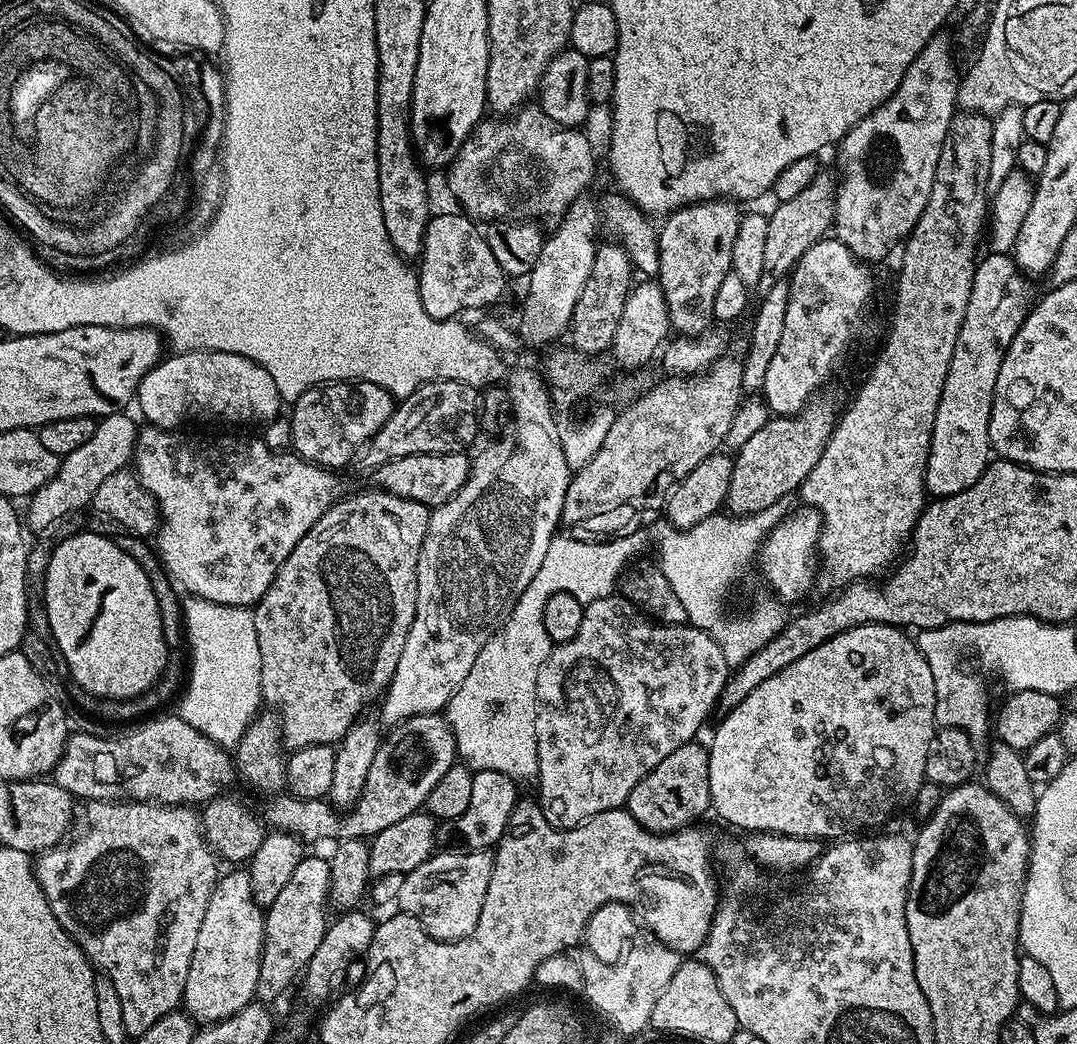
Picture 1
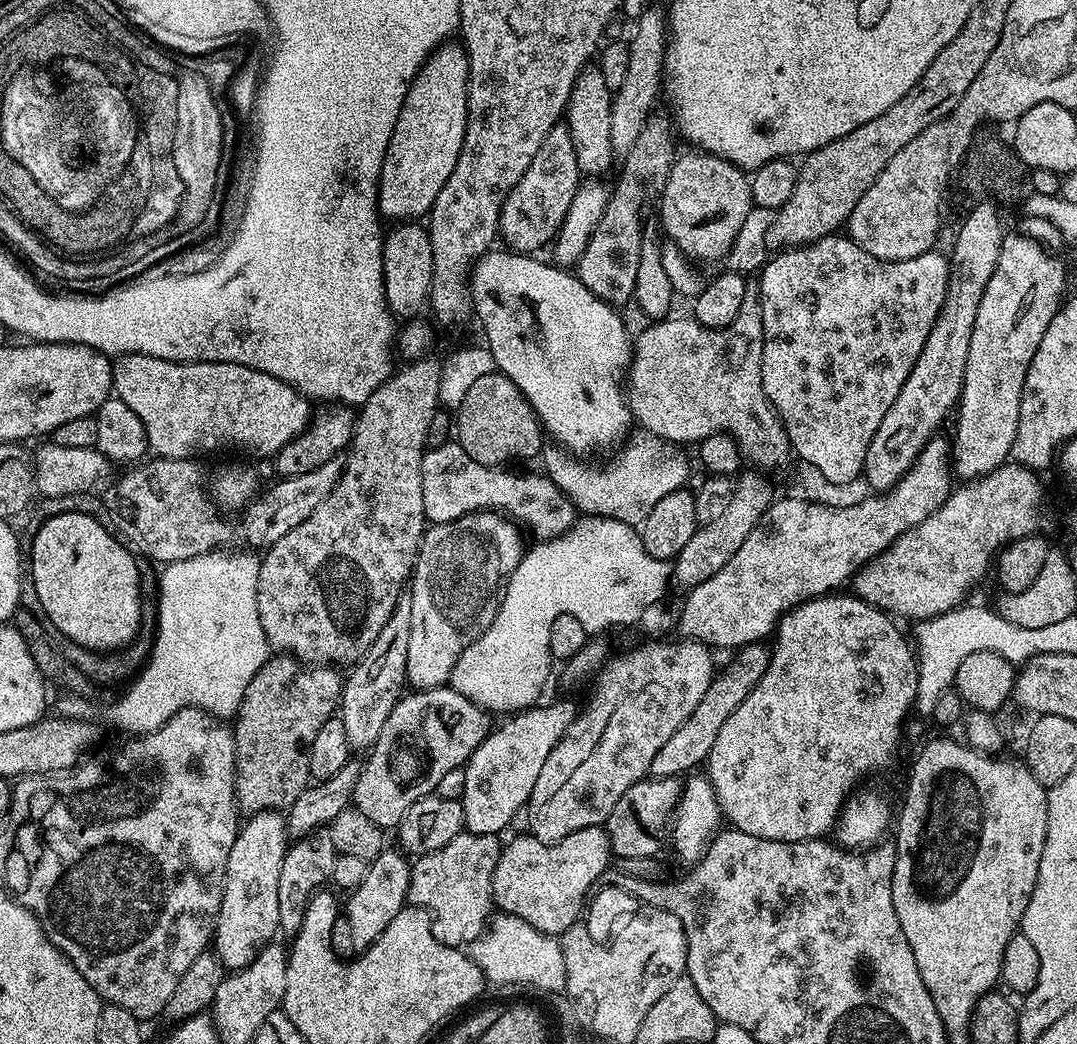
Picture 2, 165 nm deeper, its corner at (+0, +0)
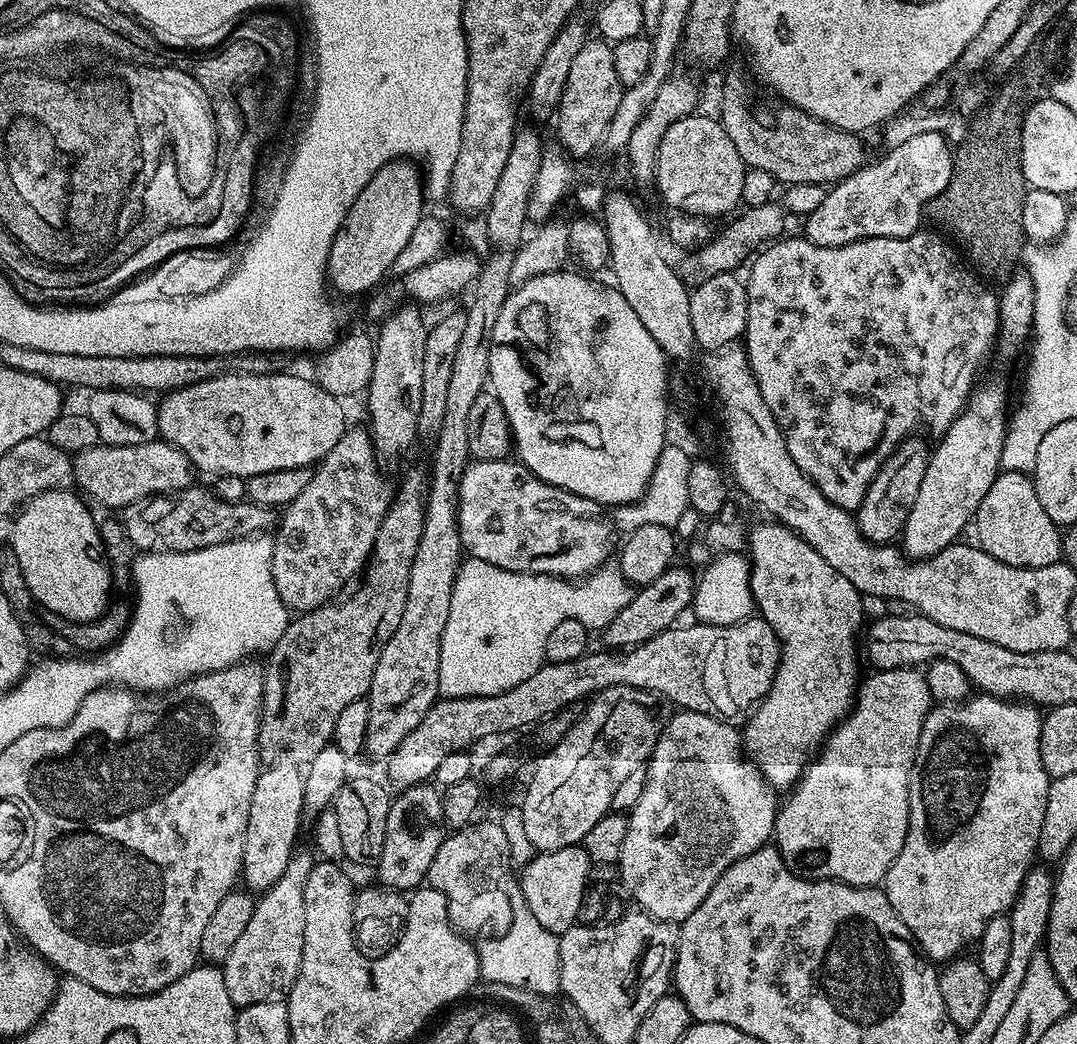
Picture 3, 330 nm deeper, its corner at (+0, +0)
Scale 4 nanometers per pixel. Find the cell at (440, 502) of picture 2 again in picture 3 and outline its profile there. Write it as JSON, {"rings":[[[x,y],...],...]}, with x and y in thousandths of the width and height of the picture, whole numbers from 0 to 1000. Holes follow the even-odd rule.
{"rings":[[[475,439],[438,441],[435,443],[435,448],[427,455],[423,477],[423,503],[427,509],[427,524],[437,535],[455,538],[455,542],[462,542],[471,548],[541,554],[547,548],[560,543],[564,537],[561,535],[570,529],[569,499],[562,484],[503,462],[491,448]]]}

